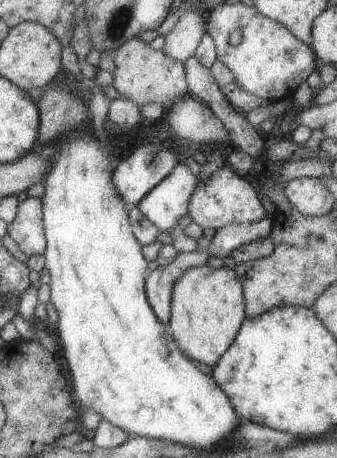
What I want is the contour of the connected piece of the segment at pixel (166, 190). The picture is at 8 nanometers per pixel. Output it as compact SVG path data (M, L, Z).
M178 163L166 178L163 178L156 186L153 186L135 204L136 208L162 232L169 232L180 220L180 217L189 211L189 198L199 180L200 178L192 174L184 163Z

